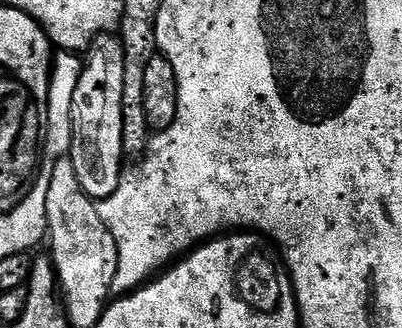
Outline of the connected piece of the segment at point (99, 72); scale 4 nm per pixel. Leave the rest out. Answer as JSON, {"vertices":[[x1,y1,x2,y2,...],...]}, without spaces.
{"vertices":[[102,35,94,39,83,57,84,65,71,99,71,123,73,138,68,158,75,167,75,175,79,179,79,187,94,202,108,201,111,195,121,186,123,168,121,164,127,160,123,147,123,47,120,40,113,35]]}

